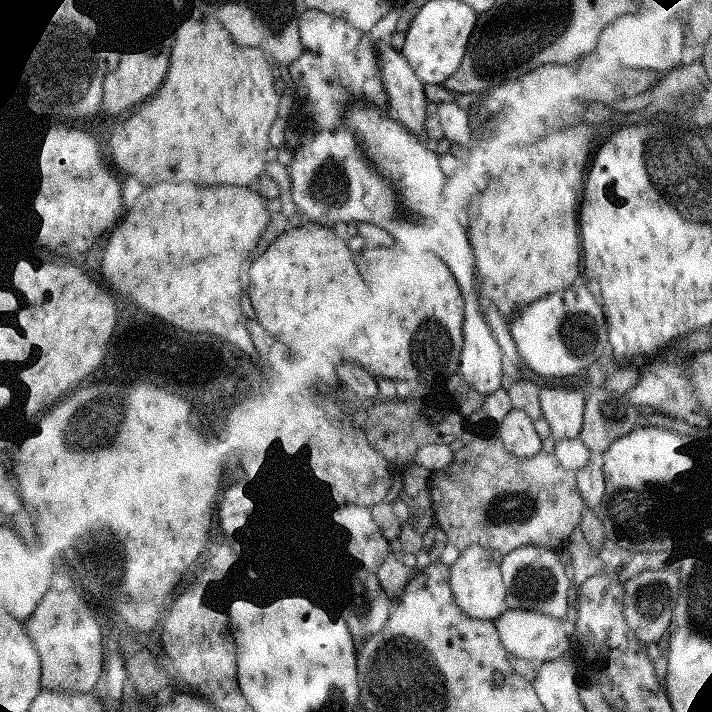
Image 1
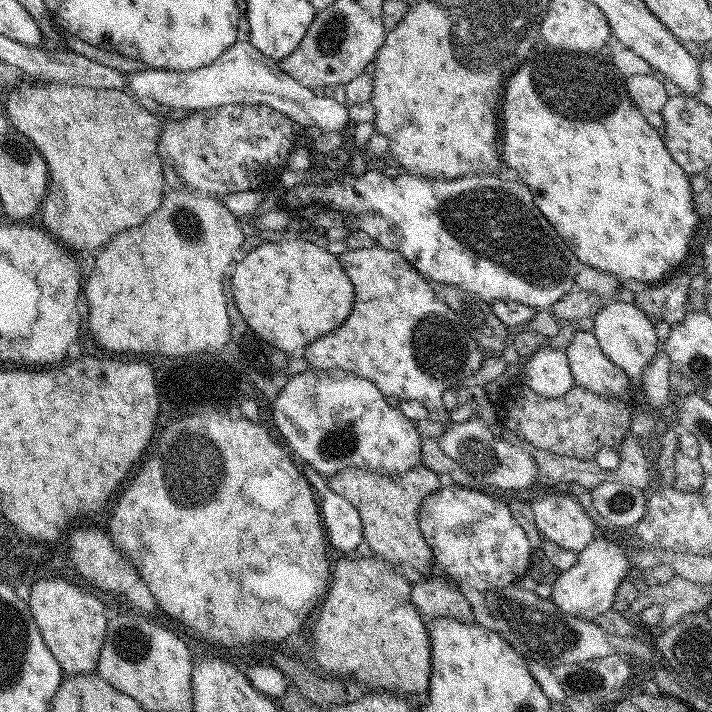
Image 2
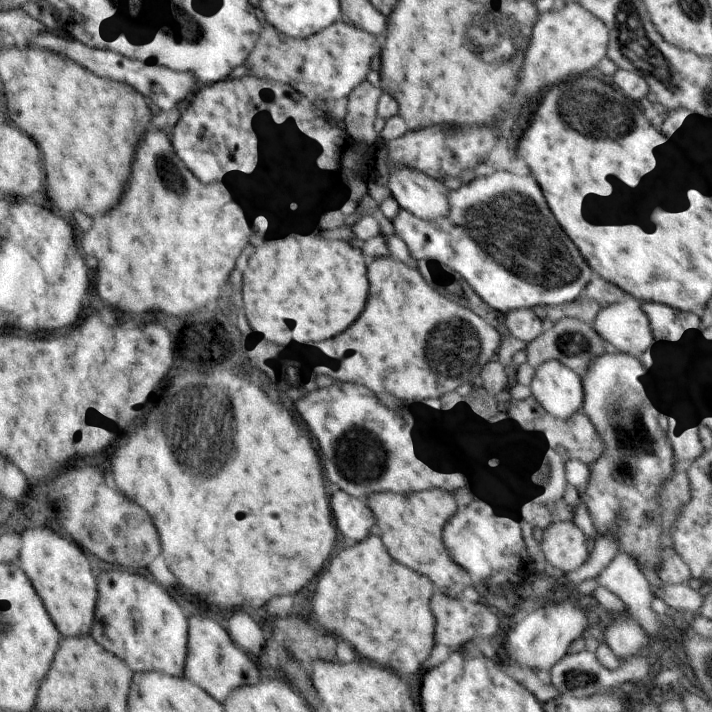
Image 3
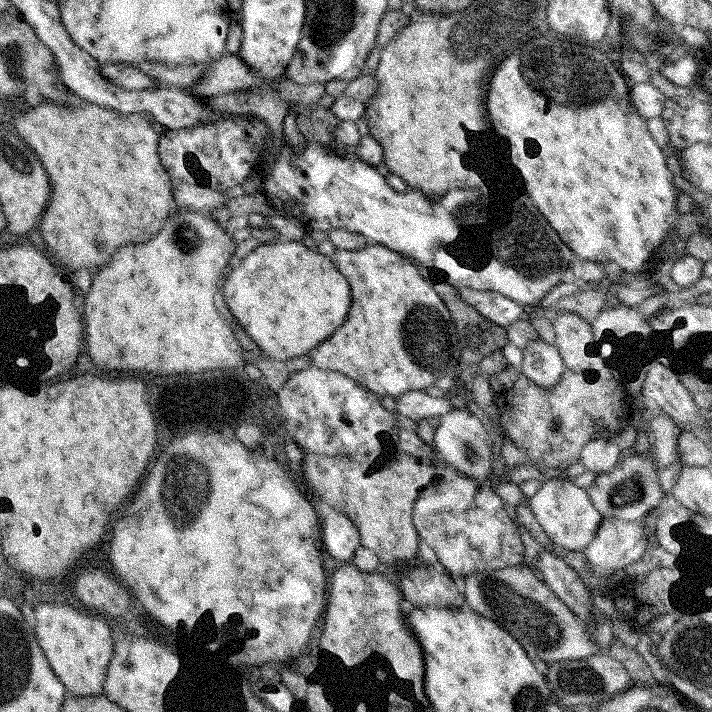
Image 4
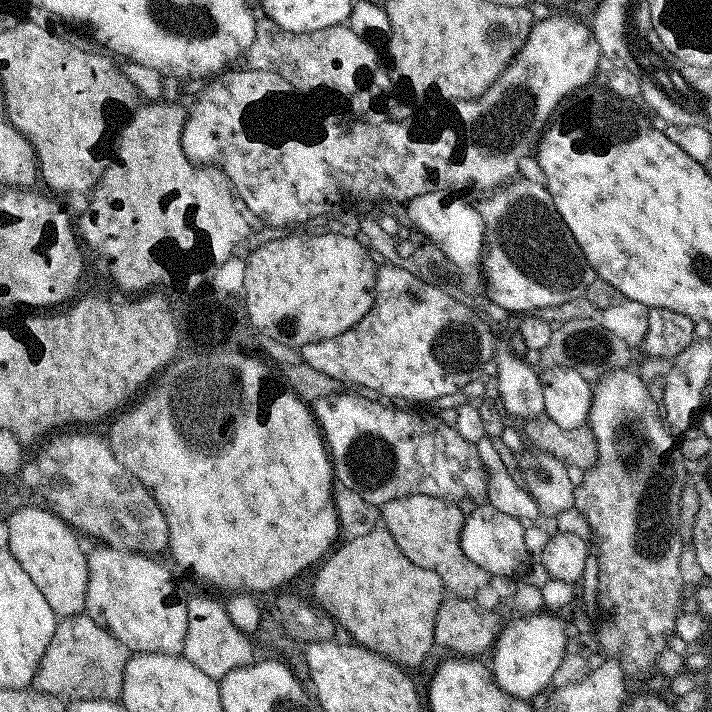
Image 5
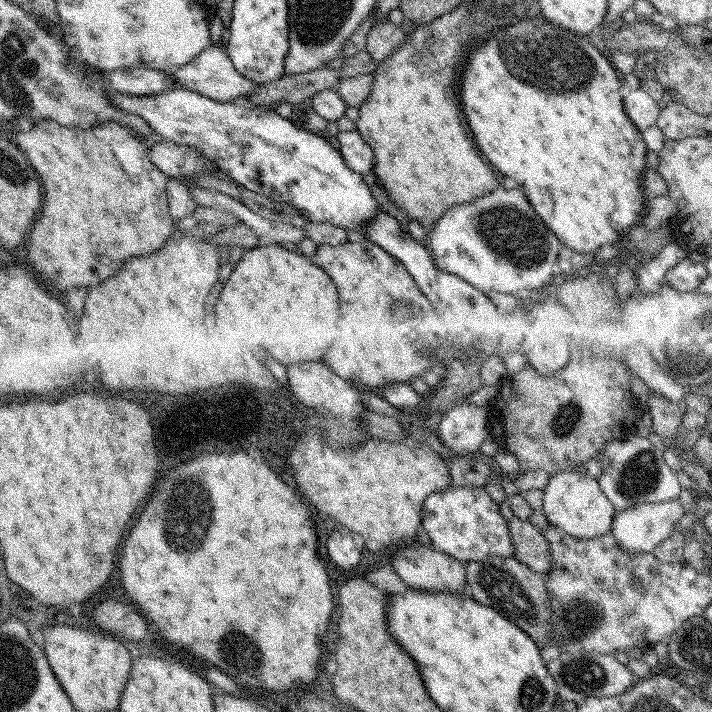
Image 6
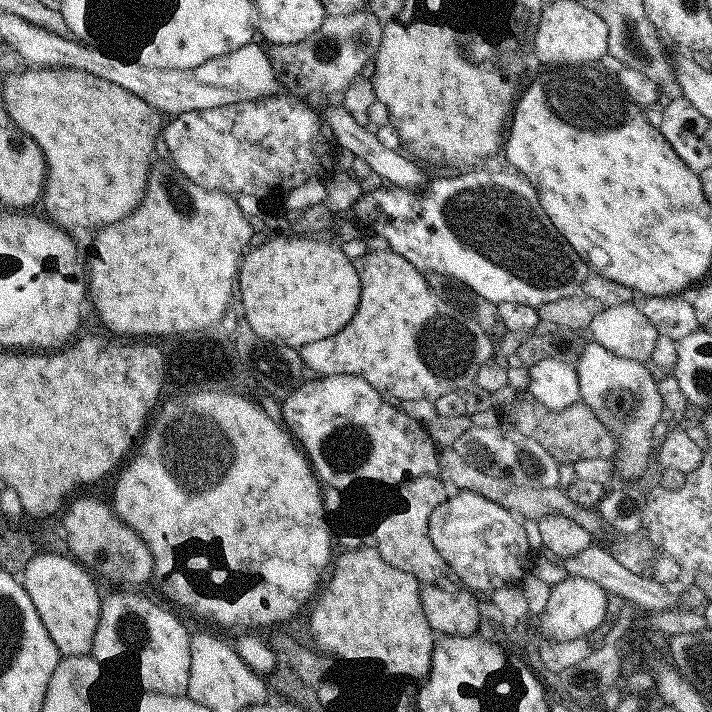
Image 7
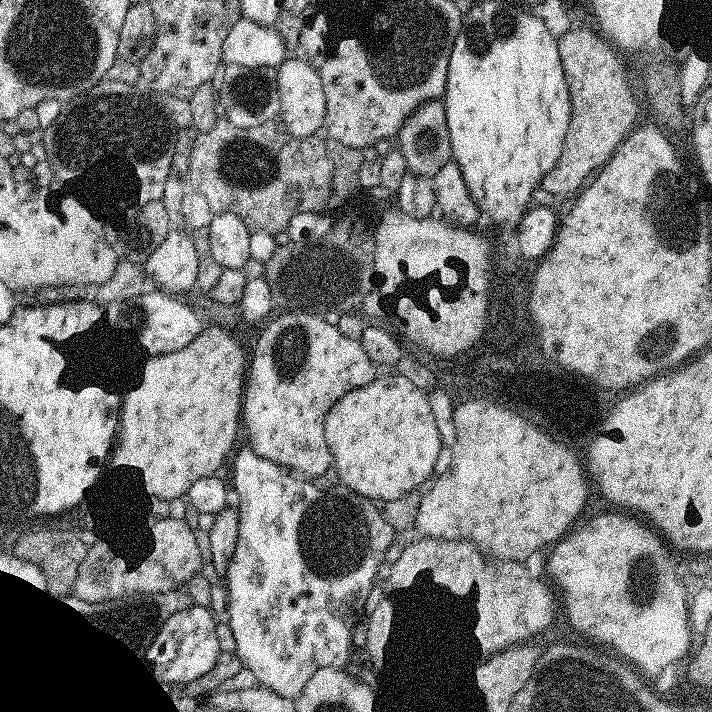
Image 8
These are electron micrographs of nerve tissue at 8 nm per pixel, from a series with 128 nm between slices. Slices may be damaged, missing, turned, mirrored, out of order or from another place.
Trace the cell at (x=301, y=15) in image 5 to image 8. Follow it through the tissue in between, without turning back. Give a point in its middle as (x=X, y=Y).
(x=186, y=647)

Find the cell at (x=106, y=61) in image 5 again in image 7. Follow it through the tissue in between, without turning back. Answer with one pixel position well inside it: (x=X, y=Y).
(x=105, y=182)

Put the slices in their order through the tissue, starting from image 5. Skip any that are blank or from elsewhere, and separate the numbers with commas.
5, 3, 7, 2, 4, 6, 1, 8

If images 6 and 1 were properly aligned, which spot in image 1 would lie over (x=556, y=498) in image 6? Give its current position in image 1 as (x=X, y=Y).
(x=455, y=569)

